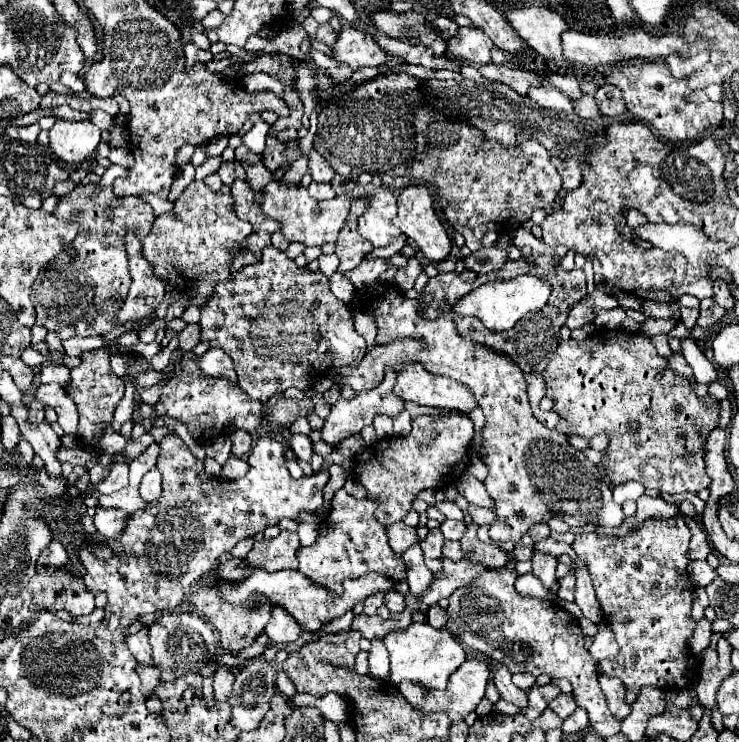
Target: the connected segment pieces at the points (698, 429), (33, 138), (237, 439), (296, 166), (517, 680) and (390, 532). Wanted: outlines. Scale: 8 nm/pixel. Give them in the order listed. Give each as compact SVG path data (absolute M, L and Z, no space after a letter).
M597 329L585 341L559 341L553 359L541 373L547 397L553 399L553 411L563 419L557 431L581 437L593 437L605 433L609 445L605 449L605 473L611 483L621 485L627 481L639 481L645 487L657 487L663 493L675 495L685 491L701 491L709 487L705 473L705 443L713 427L719 421L719 401L711 395L695 395L693 387L675 375L667 361L659 357L655 347L643 333L629 333L623 329Z
M9 125L7 127L7 135L11 139L17 139L17 141L25 141L25 143L35 143L37 141L37 133L39 133L39 125L29 125L29 127L13 127Z
M241 429L231 433L231 441L233 441L233 449L231 449L233 457L245 457L253 447L251 435L247 431L241 431Z
M303 154L303 157L291 164L291 168L283 177L283 181L285 183L289 183L289 185L295 185L301 181L301 178L308 170L307 155L308 154Z
M519 673L519 675L513 675L513 683L523 689L523 691L529 691L533 685L535 685L535 677L529 675L529 673Z
M395 523L387 527L387 537L389 537L389 547L393 547L395 553L405 553L413 543L417 543L417 533L413 527L407 527L405 523Z

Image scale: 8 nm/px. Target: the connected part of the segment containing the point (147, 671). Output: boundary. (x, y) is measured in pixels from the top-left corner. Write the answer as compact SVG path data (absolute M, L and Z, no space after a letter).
M141 665L141 689L145 693L145 697L149 697L155 687L159 685L159 669L157 667L149 667L149 665Z

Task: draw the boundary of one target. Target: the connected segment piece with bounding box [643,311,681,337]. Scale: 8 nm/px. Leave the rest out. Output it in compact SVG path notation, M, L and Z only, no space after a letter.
M677 311L677 321L665 321L665 319L647 319L643 323L643 333L647 337L653 337L653 335L661 335L661 333L669 333L671 329L675 329L675 325L681 321L681 315Z

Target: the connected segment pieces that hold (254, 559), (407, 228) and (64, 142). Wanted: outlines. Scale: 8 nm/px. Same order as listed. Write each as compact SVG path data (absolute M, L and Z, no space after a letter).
M281 531L275 539L255 541L247 555L247 571L265 569L269 573L281 569L297 569L297 549L299 537L291 531Z
M425 185L405 187L401 191L401 195L397 197L397 207L399 207L399 213L395 217L395 225L401 229L401 233L405 233L409 239L413 239L419 245L421 253L429 261L435 261L435 263L443 261L451 251L451 241L449 241L447 231L441 225L435 209L433 209L433 197L431 197L429 187L425 187Z
M59 119L49 131L49 147L67 165L91 159L101 143L101 129L91 121Z

